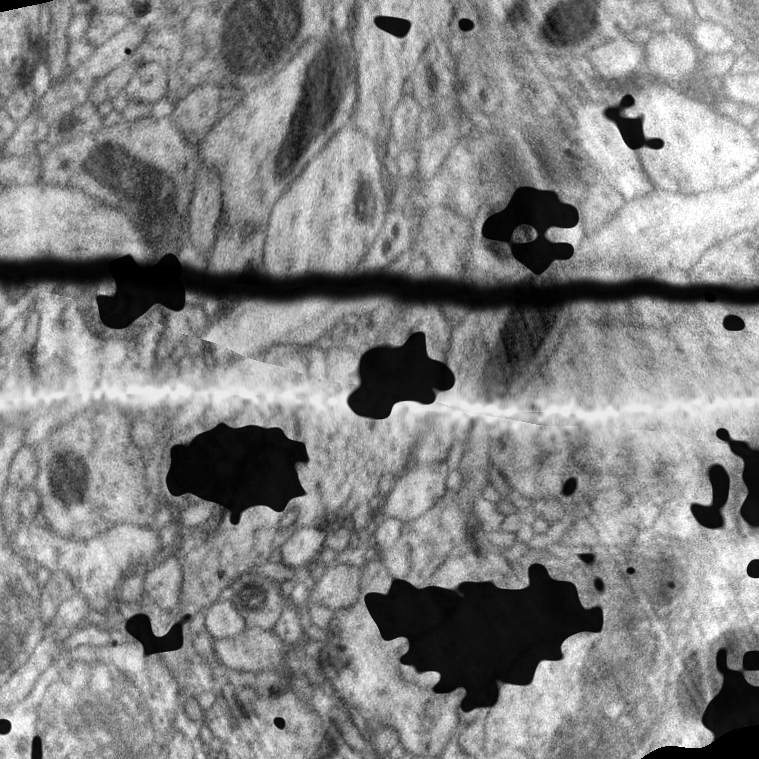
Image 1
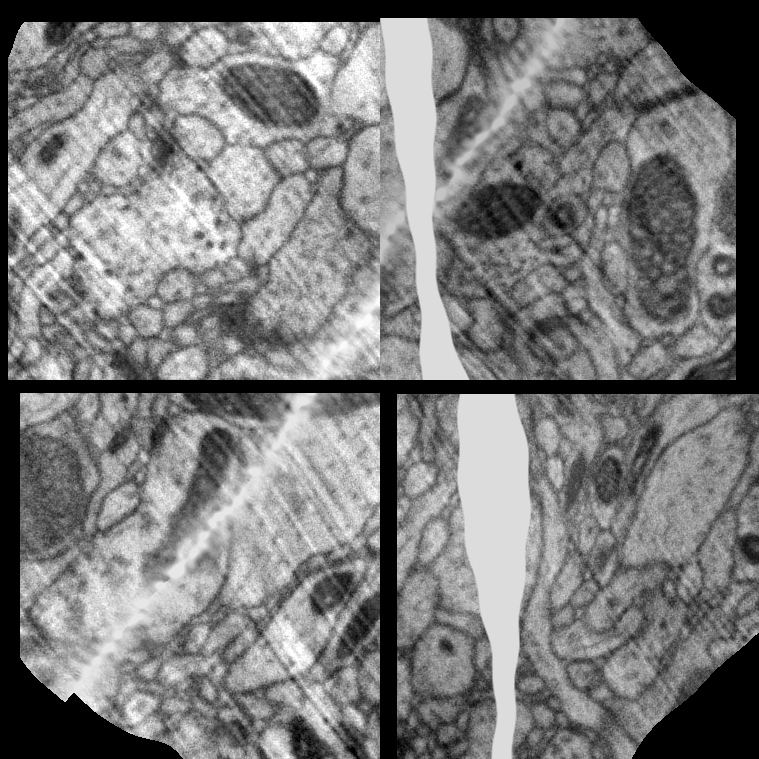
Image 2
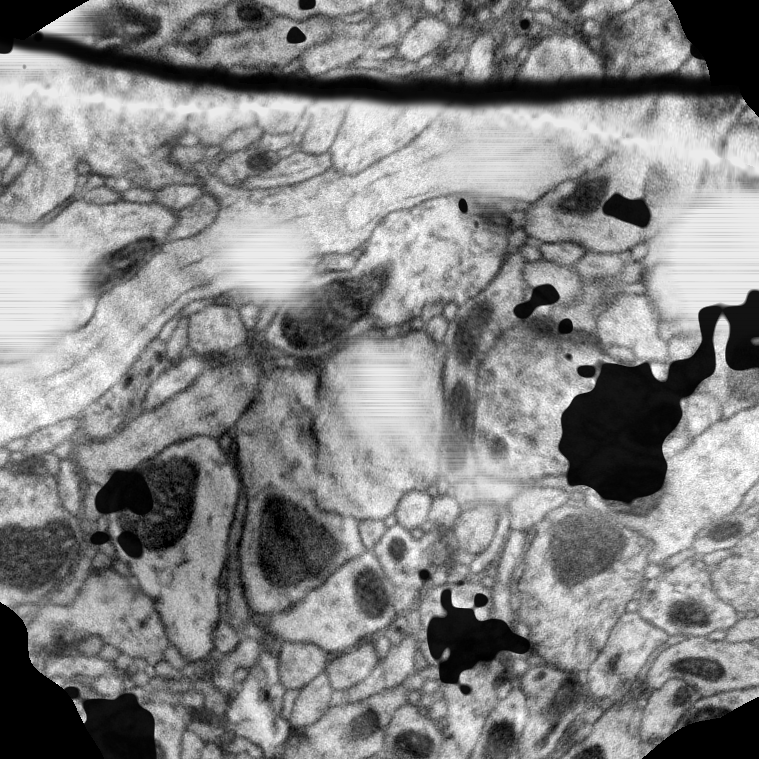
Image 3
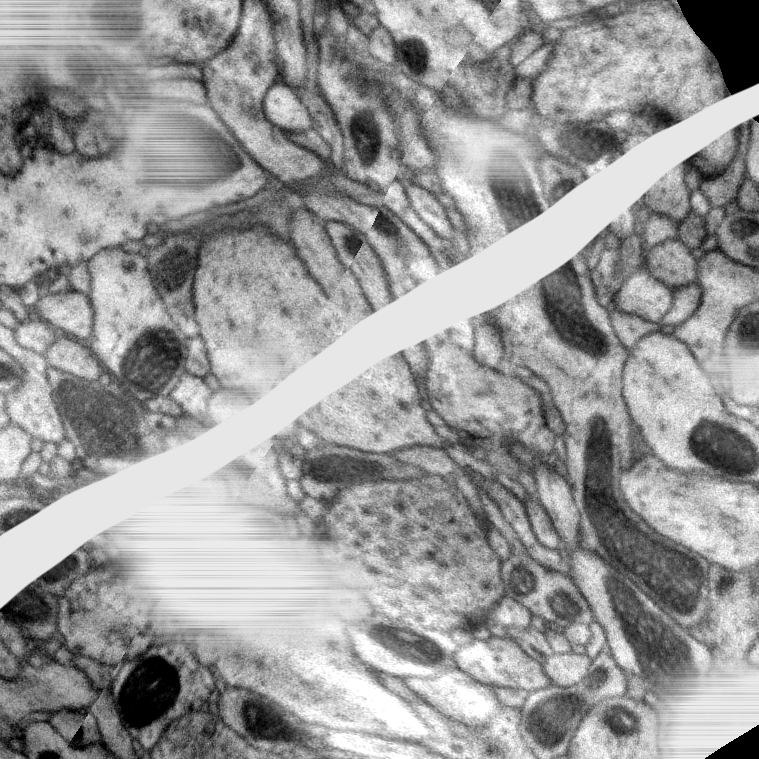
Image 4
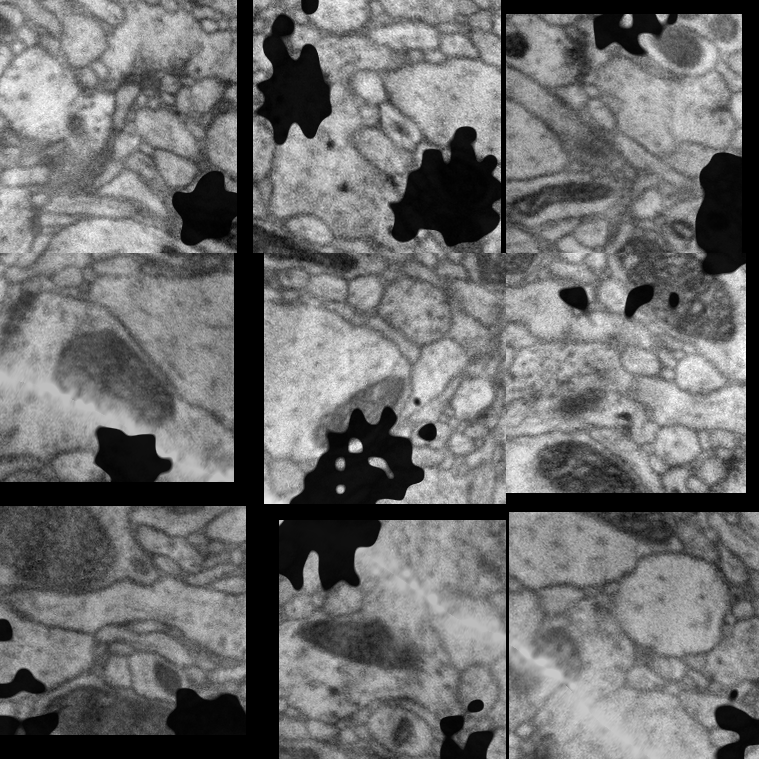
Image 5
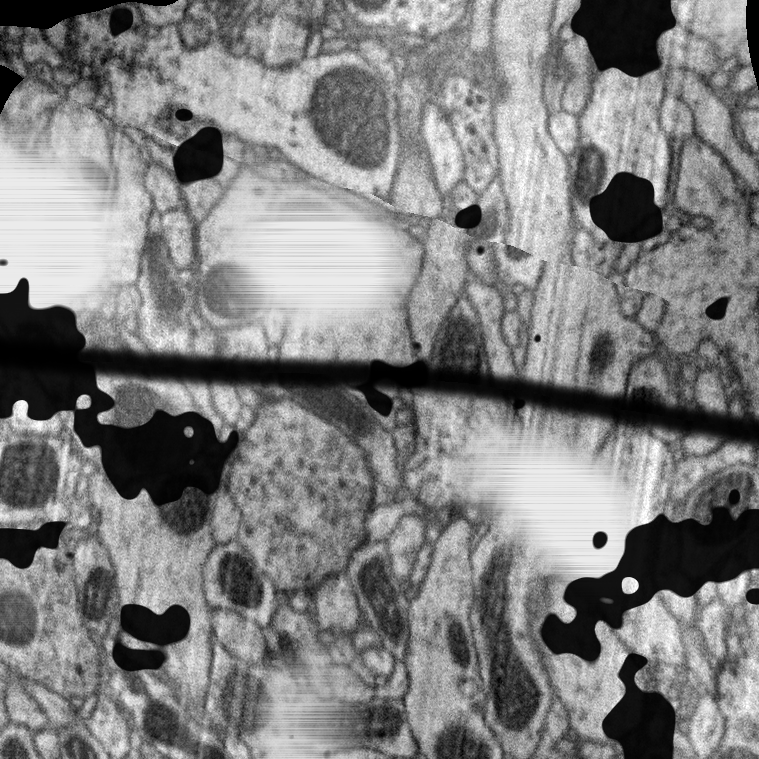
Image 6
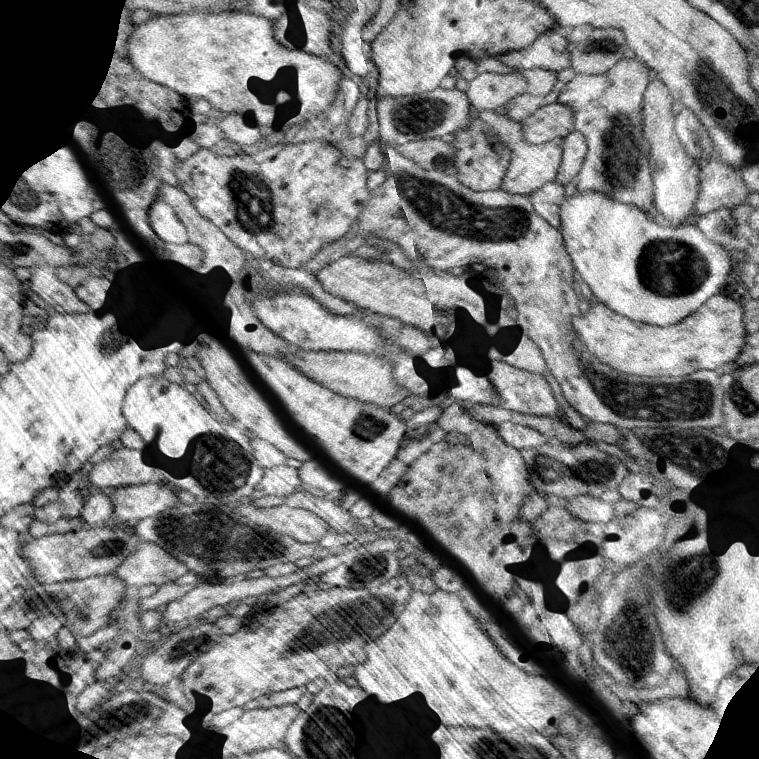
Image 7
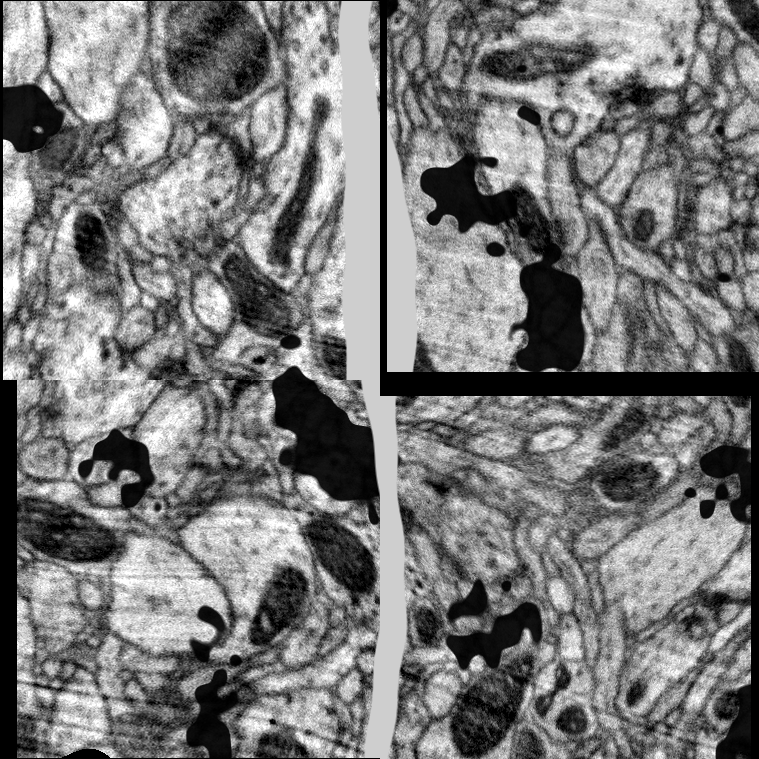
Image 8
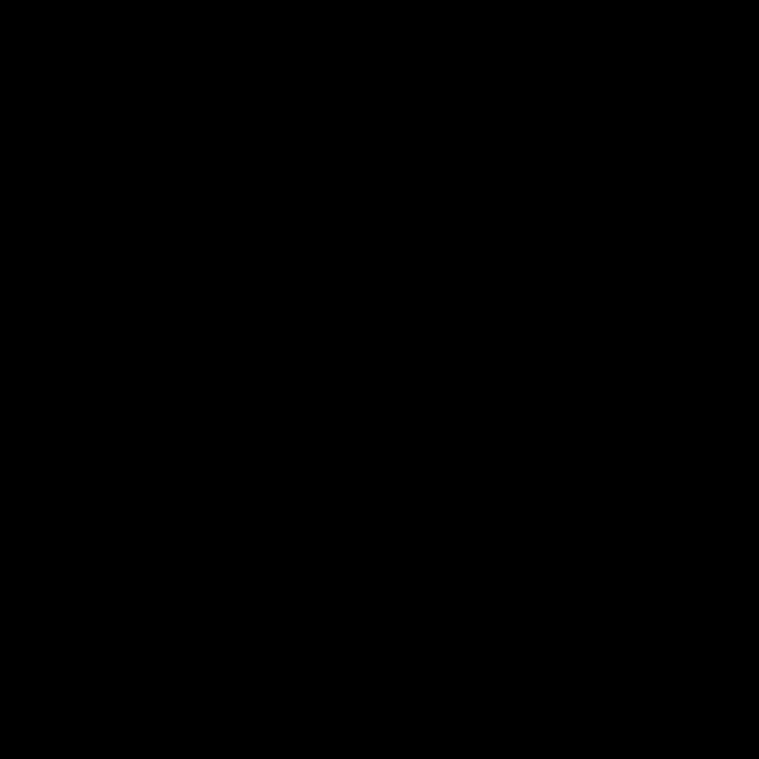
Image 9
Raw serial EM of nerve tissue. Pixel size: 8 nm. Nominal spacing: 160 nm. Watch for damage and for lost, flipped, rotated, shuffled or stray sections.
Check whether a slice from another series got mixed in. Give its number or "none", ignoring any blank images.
1

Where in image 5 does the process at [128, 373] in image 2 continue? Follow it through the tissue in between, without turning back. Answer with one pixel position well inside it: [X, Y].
[180, 549]

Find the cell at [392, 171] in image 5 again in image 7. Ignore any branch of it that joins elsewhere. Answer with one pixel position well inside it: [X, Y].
[146, 564]

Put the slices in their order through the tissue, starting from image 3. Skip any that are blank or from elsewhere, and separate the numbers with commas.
3, 6, 4, 7, 8, 2, 5

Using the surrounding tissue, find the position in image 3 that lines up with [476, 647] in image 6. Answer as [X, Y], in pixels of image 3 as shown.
[597, 157]

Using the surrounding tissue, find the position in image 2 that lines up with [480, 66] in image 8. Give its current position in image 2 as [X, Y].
[252, 673]

